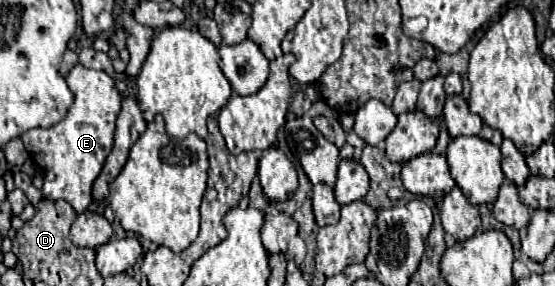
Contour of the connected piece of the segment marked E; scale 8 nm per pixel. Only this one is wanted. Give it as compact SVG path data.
M79 63L71 69L65 81L75 95L75 103L63 121L49 127L53 131L53 137L33 141L27 131L21 135L21 139L39 169L43 169L43 197L63 199L75 209L75 213L83 213L91 203L93 181L103 169L103 163L113 147L115 119L121 111L121 95L115 87L115 81L105 71L85 69Z

